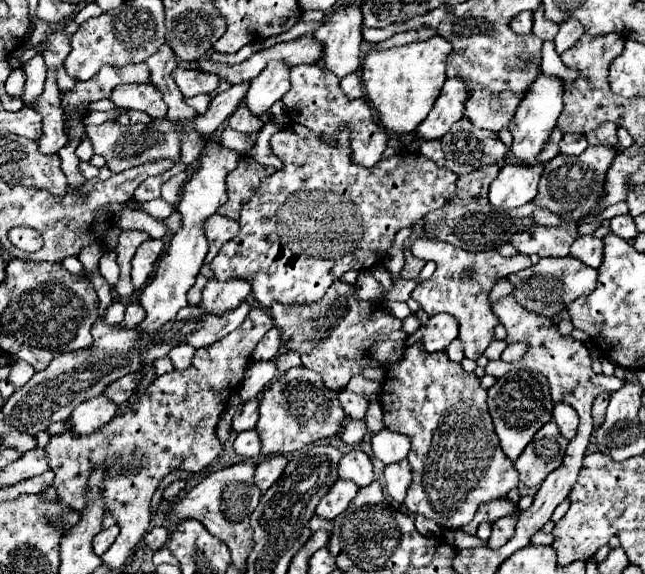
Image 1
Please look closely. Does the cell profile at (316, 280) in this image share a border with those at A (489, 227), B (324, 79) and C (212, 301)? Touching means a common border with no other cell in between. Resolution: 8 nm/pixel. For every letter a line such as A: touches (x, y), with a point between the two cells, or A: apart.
A: touches (441, 206)
B: touches (349, 151)
C: touches (236, 276)

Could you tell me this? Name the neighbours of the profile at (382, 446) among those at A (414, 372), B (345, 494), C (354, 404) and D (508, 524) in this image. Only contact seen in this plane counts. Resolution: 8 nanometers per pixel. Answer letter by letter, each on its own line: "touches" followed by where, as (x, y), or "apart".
A: touches (402, 434)
B: apart
C: apart
D: apart

